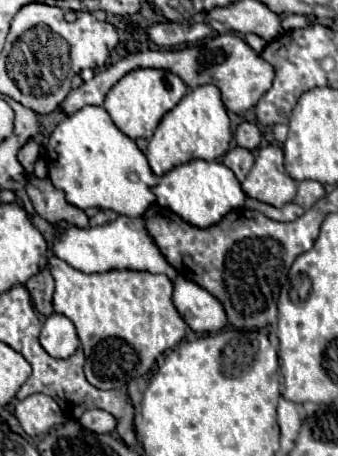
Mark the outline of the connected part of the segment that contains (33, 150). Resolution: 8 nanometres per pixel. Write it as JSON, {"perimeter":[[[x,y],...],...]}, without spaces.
{"perimeter":[[[31,139],[31,141],[25,143],[25,147],[19,151],[19,163],[23,165],[23,169],[25,169],[27,173],[33,173],[33,165],[35,165],[37,157],[39,157],[39,143]]]}

